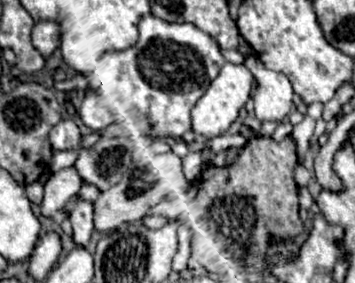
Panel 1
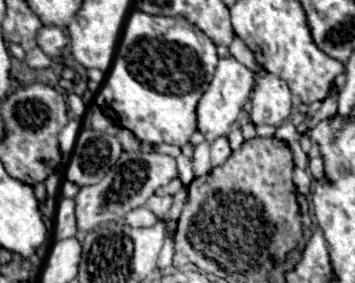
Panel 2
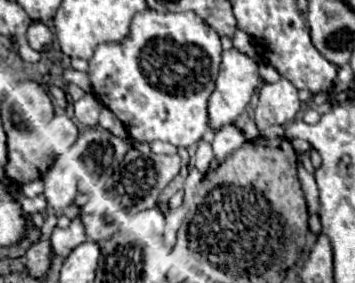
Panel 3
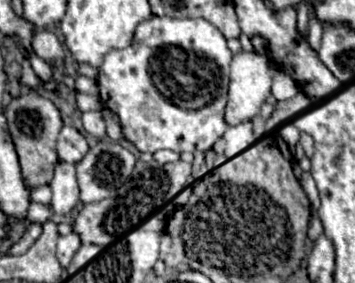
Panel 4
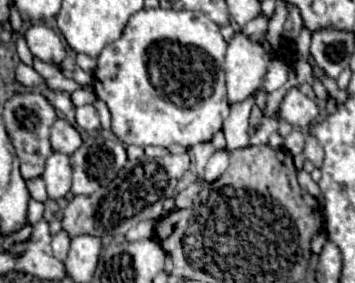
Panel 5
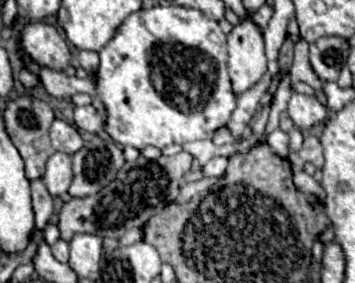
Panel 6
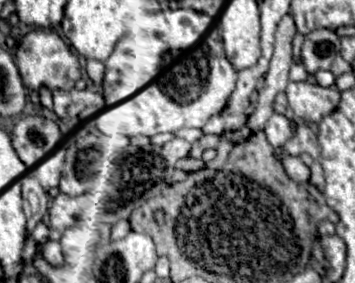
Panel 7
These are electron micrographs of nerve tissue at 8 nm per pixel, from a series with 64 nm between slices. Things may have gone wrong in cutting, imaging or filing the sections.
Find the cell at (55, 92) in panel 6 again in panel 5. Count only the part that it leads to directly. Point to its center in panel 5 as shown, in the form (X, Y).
(58, 82)

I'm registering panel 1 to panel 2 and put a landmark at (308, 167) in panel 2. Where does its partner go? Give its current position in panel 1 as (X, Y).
(312, 165)

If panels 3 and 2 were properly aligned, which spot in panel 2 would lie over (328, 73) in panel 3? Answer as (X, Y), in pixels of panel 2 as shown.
(324, 74)

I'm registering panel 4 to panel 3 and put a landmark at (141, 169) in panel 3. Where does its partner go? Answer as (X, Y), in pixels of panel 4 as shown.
(150, 179)

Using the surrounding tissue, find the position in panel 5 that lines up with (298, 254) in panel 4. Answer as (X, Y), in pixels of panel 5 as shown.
(302, 259)

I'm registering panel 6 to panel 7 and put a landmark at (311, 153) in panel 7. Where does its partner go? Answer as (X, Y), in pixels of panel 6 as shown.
(315, 164)

